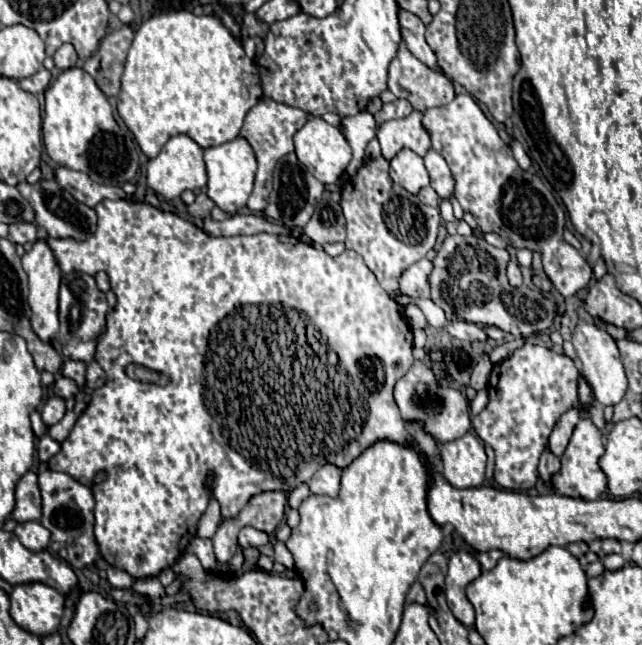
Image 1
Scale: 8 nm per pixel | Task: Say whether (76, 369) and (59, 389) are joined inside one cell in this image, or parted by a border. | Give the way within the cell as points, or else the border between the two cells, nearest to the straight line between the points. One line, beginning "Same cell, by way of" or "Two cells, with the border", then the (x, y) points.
Two cells, with the border (60, 375), (73, 379), (79, 385), (79, 388), (81, 390)

